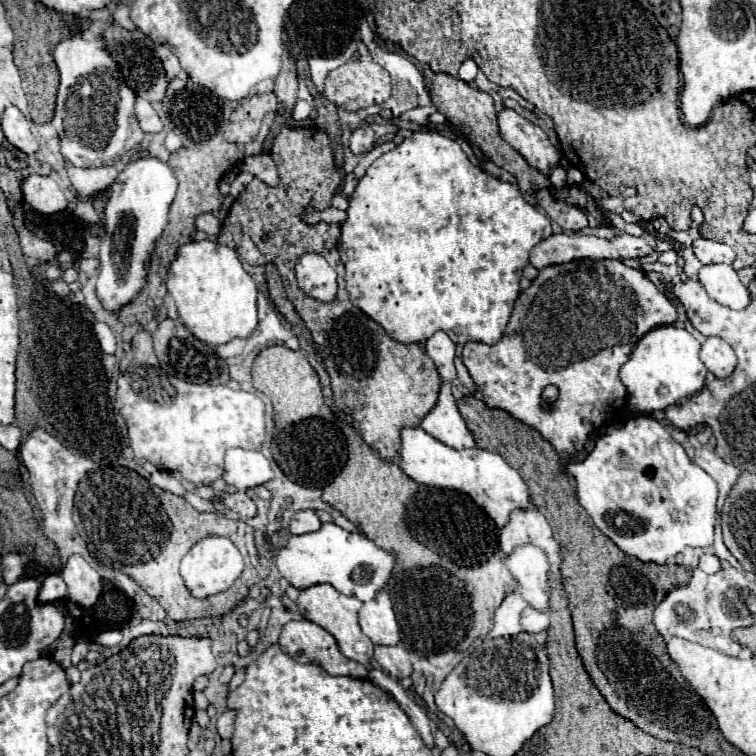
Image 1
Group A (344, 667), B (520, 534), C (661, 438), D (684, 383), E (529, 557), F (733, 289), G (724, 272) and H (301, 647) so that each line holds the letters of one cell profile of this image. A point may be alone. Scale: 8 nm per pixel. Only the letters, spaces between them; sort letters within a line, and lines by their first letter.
A H
B
C
D
E
F G

